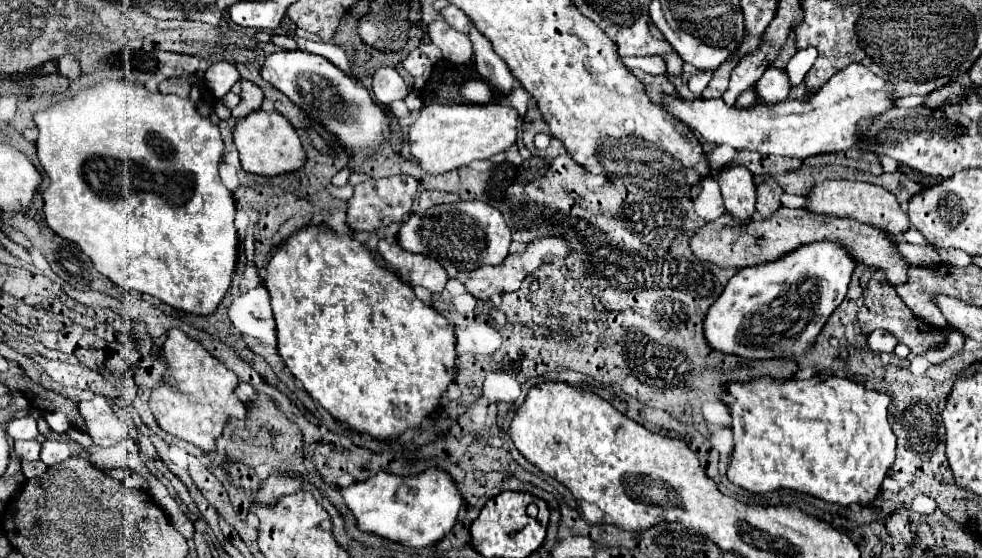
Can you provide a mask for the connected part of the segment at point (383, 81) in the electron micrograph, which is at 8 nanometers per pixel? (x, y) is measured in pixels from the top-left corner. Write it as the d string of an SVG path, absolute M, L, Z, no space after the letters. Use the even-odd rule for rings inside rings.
M379 67L375 69L371 79L373 79L373 95L381 105L389 105L391 101L405 99L405 95L409 93L405 81L401 79L395 67Z

